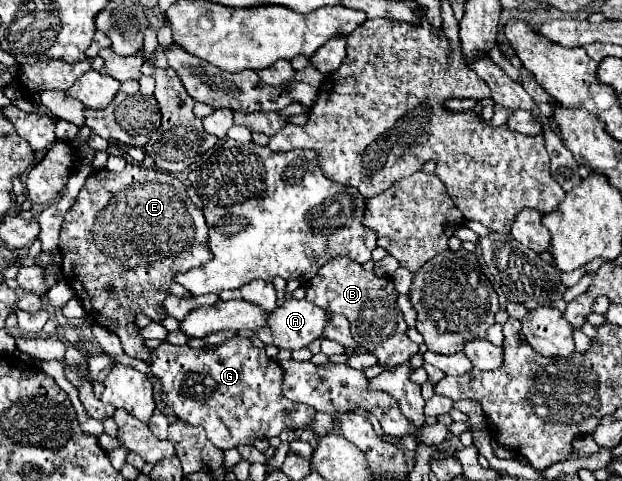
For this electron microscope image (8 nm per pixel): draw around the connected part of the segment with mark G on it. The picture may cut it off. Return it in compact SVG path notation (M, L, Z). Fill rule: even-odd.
M232 337L220 343L214 351L204 349L192 349L188 345L172 345L162 343L152 351L150 359L152 375L162 383L162 401L172 409L172 413L190 423L190 425L202 425L208 433L208 439L214 447L226 451L234 449L238 445L250 445L254 439L262 437L276 437L284 427L290 431L301 432L308 428L315 414L315 409L303 403L294 403L289 399L280 397L280 365L264 355L264 349L258 349L252 345L246 337ZM284 411L290 411L290 417L284 417Z

